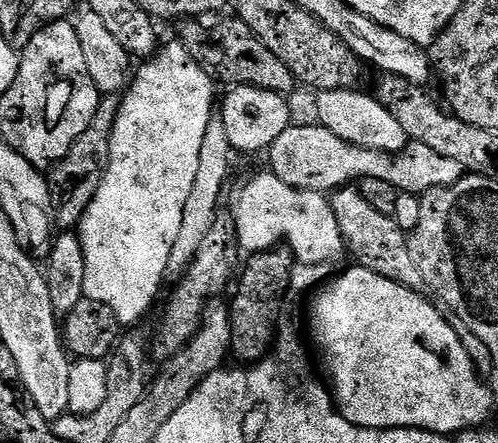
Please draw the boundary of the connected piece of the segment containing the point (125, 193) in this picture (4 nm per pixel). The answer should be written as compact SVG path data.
M173 40L170 46L162 45L155 57L144 63L141 71L136 71L131 85L124 91L121 98L121 107L115 120L115 128L109 145L109 163L105 165L105 175L99 184L99 192L95 192L95 200L87 208L87 212L81 217L79 223L79 237L83 244L83 256L87 260L87 280L83 280L85 297L95 300L99 304L107 304L111 312L116 316L122 327L133 326L149 310L149 305L157 298L161 290L161 281L166 281L167 256L171 256L171 244L175 244L175 235L179 232L183 221L183 204L187 204L187 195L195 184L195 172L199 168L199 147L203 145L203 135L207 133L207 124L215 117L215 98L213 102L213 79L195 64L195 60L187 52L187 48L181 41Z

